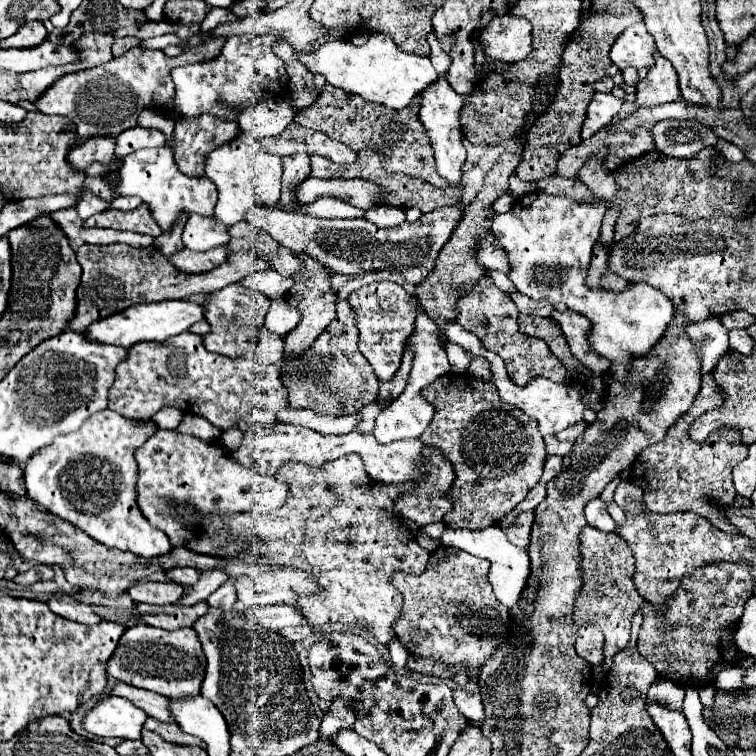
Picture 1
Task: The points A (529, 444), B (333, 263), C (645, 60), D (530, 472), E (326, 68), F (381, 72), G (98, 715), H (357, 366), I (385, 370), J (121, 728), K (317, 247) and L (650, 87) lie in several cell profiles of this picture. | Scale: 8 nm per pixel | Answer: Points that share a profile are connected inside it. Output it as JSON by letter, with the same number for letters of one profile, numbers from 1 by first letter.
{"A":1,"B":2,"C":3,"D":1,"E":4,"F":4,"G":5,"H":6,"I":7,"J":5,"K":2,"L":8}

